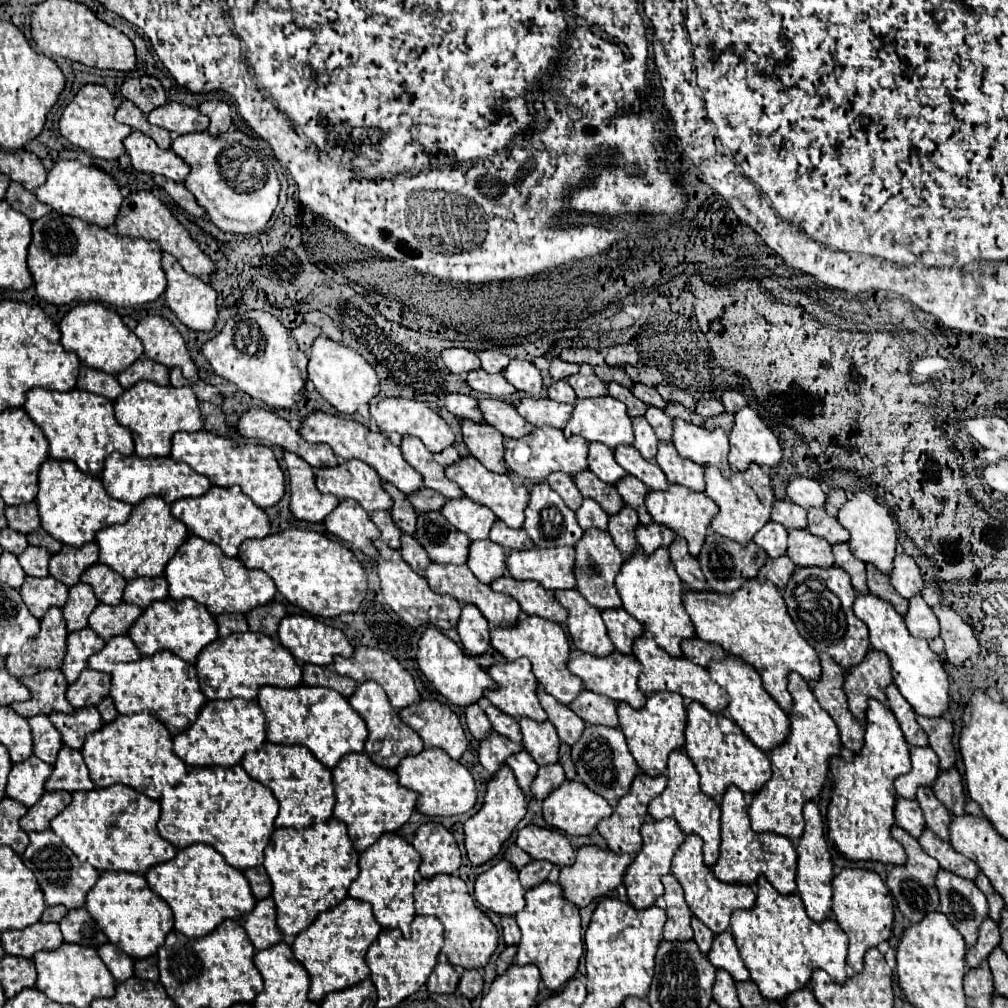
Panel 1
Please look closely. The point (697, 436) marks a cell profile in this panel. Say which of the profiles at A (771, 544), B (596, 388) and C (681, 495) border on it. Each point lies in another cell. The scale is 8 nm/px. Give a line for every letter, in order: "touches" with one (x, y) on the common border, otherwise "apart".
A: apart
B: apart
C: apart

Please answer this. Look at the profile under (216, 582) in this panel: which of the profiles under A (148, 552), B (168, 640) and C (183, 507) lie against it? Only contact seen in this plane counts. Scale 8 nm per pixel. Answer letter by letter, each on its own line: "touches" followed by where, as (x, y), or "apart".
A: touches (175, 553)
B: touches (195, 601)
C: touches (216, 544)

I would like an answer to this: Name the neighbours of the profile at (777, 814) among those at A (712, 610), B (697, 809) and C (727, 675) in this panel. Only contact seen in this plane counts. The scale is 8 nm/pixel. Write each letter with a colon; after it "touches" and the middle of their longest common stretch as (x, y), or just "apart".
A: touches (789, 690)
B: apart
C: touches (785, 738)

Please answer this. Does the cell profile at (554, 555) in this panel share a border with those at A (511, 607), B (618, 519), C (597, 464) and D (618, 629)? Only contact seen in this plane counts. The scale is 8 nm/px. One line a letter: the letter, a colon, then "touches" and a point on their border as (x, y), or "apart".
A: apart
B: apart
C: apart
D: apart

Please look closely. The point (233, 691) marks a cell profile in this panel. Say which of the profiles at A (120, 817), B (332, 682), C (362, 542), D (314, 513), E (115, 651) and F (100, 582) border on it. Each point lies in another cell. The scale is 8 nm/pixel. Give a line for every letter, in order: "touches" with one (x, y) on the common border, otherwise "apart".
A: apart
B: touches (302, 673)
C: apart
D: apart
E: apart
F: apart

